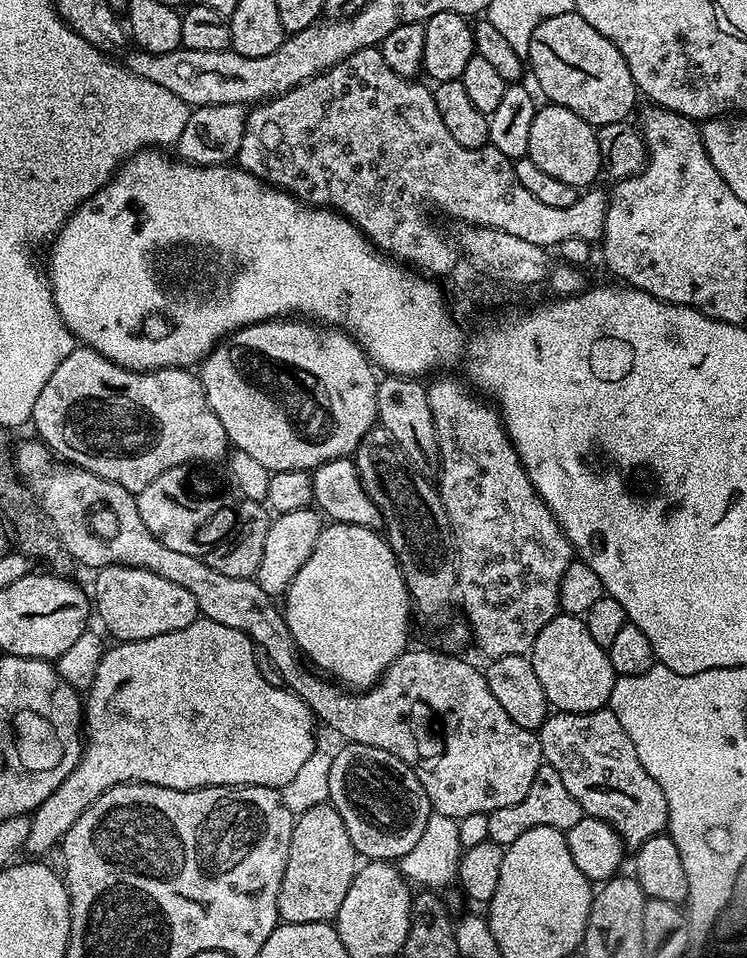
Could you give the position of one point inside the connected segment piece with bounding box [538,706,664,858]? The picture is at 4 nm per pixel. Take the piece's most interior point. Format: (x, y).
(597, 773)

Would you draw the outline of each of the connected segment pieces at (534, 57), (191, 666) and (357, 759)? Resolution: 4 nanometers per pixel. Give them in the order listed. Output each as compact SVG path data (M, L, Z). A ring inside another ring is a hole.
M574 10L546 18L538 25L530 34L526 64L532 67L532 76L544 91L545 101L574 110L588 124L599 126L631 117L638 89L626 58L610 38L598 34Z
M198 618L190 626L182 630L174 630L170 634L158 634L154 638L145 640L125 640L116 642L105 651L103 658L98 662L98 670L94 674L94 682L86 690L86 699L82 704L82 724L86 729L86 739L82 744L80 760L70 770L68 777L60 783L58 788L36 807L30 816L30 832L26 843L27 851L48 852L52 847L63 841L70 826L86 811L95 800L106 790L110 790L119 784L153 784L154 786L166 786L170 790L186 790L187 788L206 788L214 784L245 784L246 786L266 786L282 790L298 774L302 762L314 750L312 744L312 724L314 720L311 715L303 714L299 703L294 702L294 697L287 688L271 684L264 680L260 672L252 665L252 656L248 653L250 641L246 634L239 632L237 628L222 626L222 622Z
M345 743L330 762L328 800L338 810L361 857L385 862L399 861L421 834L426 816L418 778L394 754L374 746Z

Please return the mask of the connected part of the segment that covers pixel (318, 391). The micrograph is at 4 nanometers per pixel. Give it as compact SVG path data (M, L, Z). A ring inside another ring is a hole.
M277 318L263 320L257 324L248 324L219 341L216 347L204 357L198 368L200 381L206 390L206 398L210 402L210 410L214 410L214 414L218 414L218 422L222 422L222 426L226 430L229 445L235 451L250 454L250 458L262 462L262 466L266 466L271 473L282 470L302 472L317 468L320 464L337 460L343 456L351 457L355 453L356 447L362 442L364 435L377 423L376 385L378 376L375 374L377 375L372 361L368 359L364 349L356 343L349 333L319 322L309 322L304 318Z

